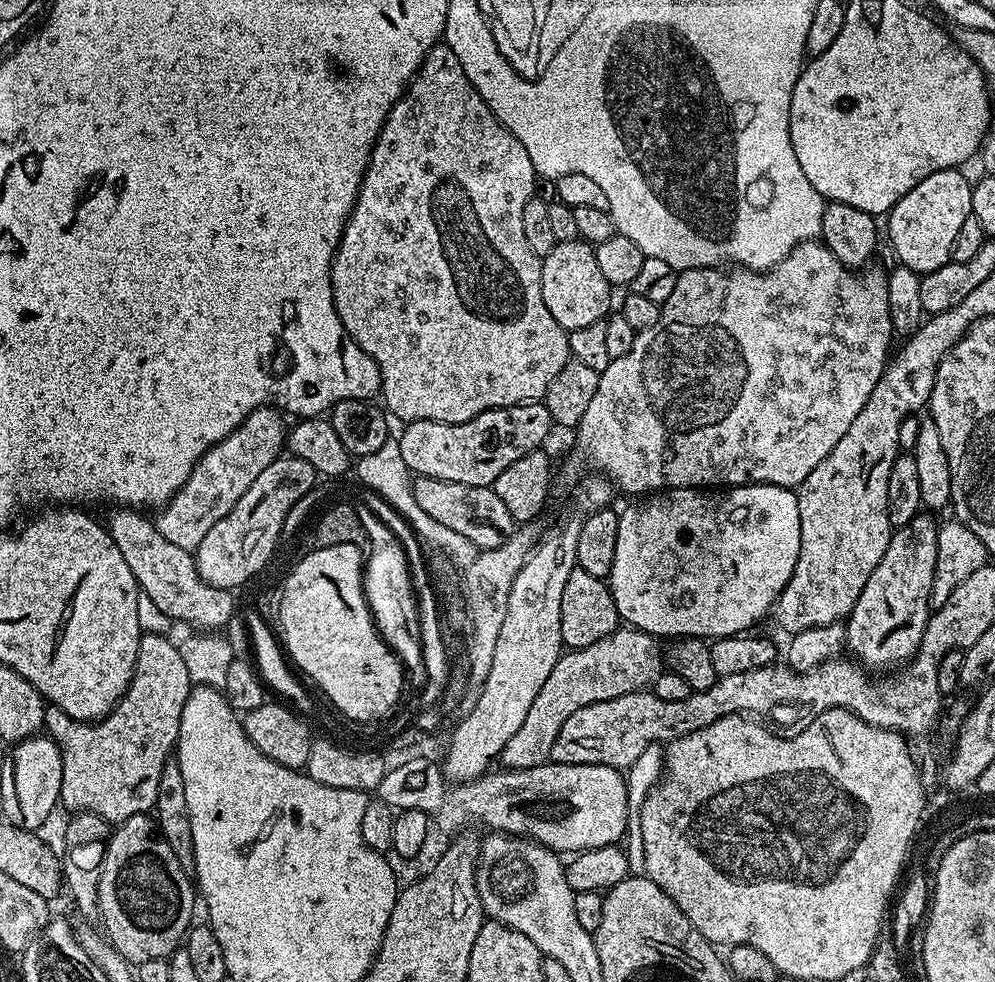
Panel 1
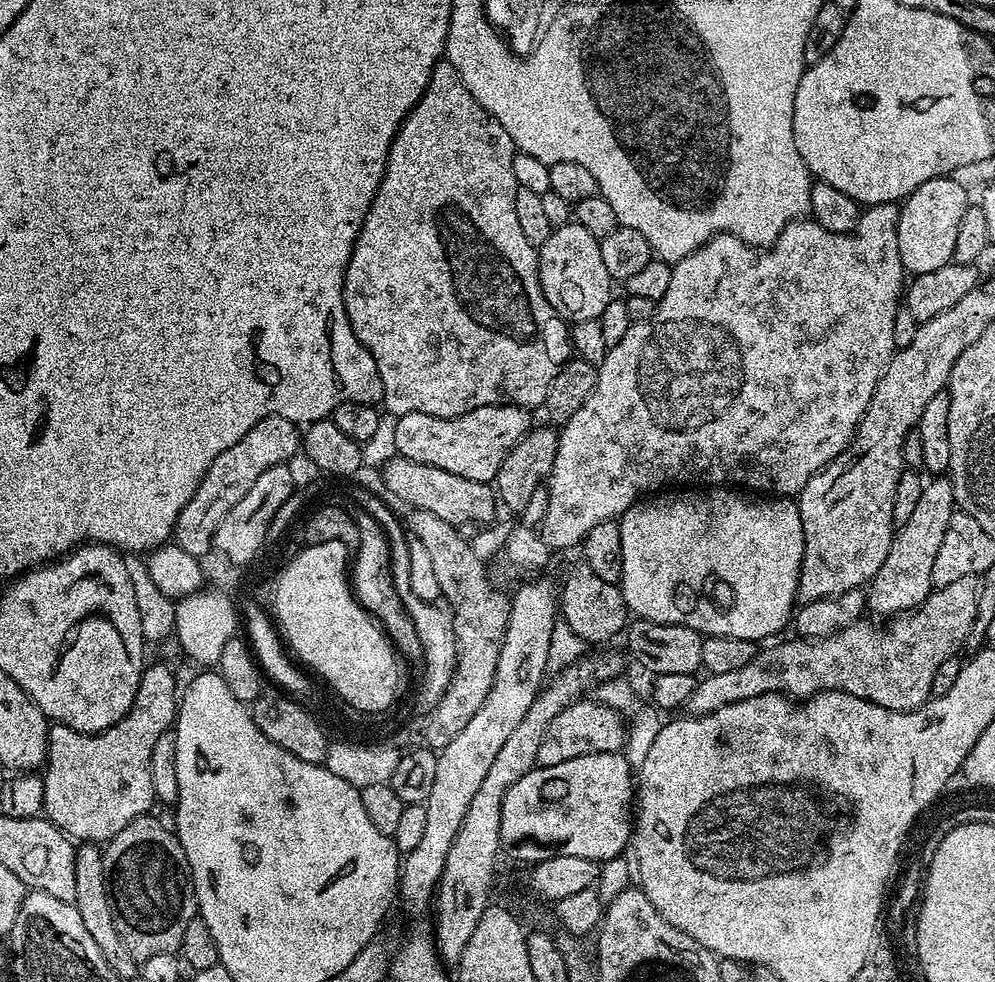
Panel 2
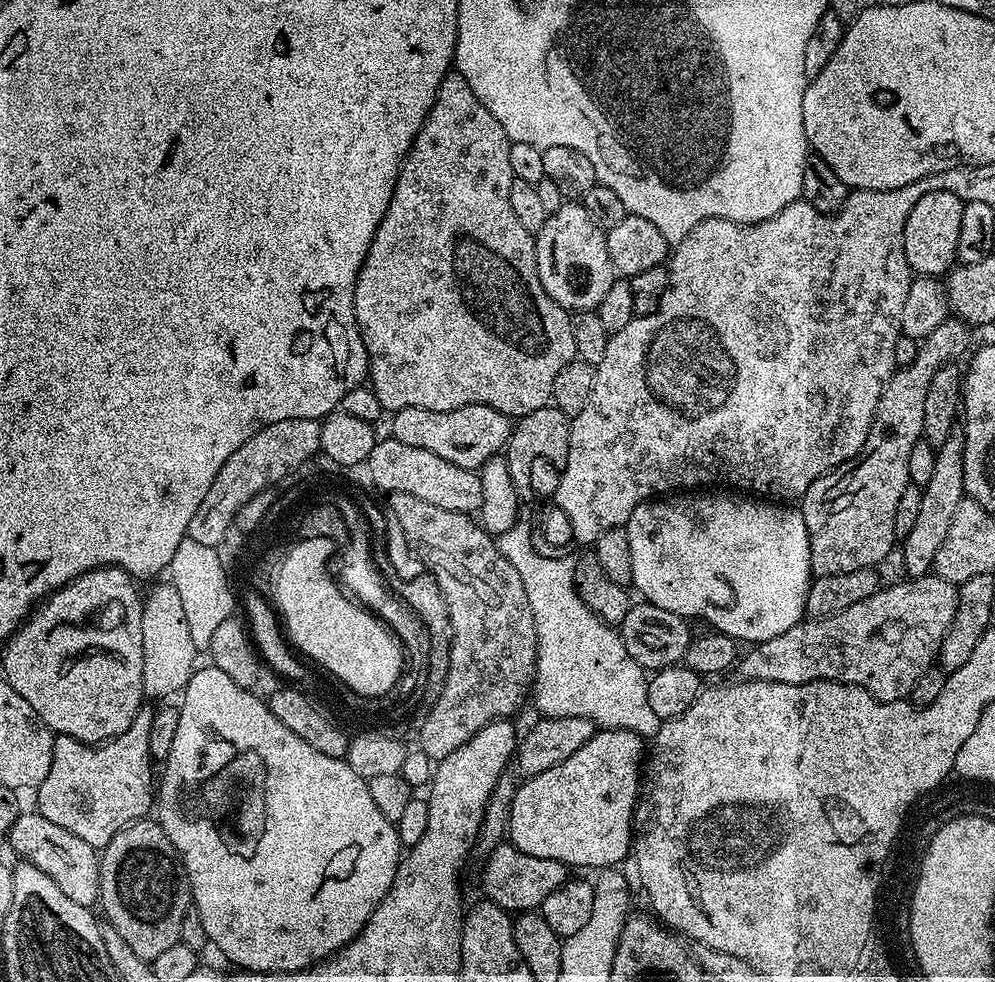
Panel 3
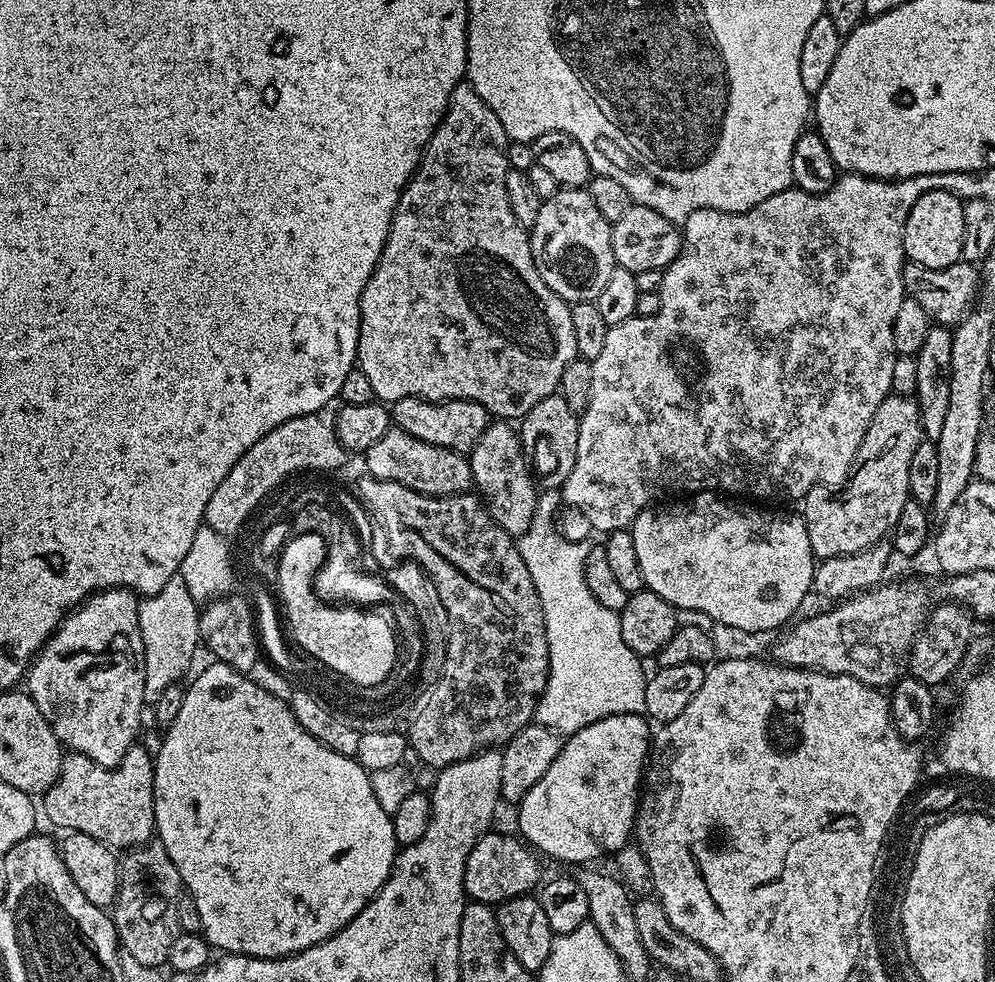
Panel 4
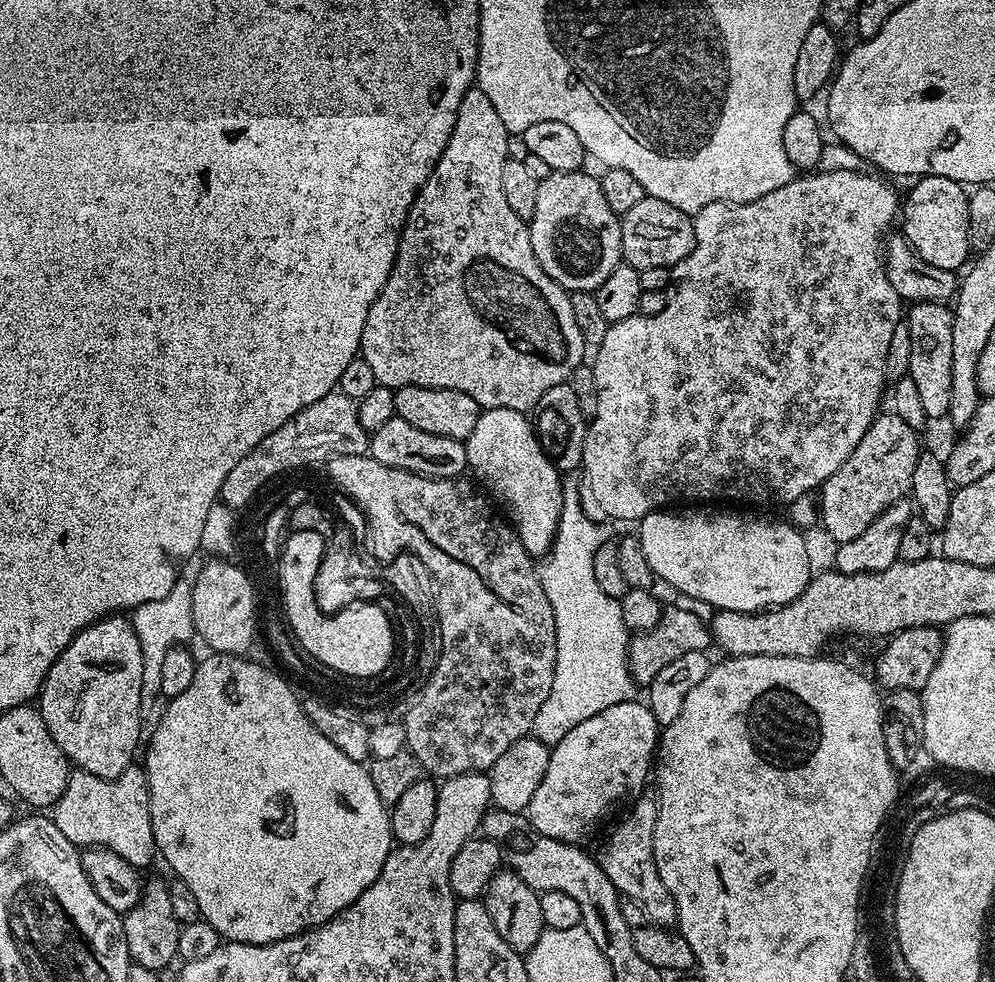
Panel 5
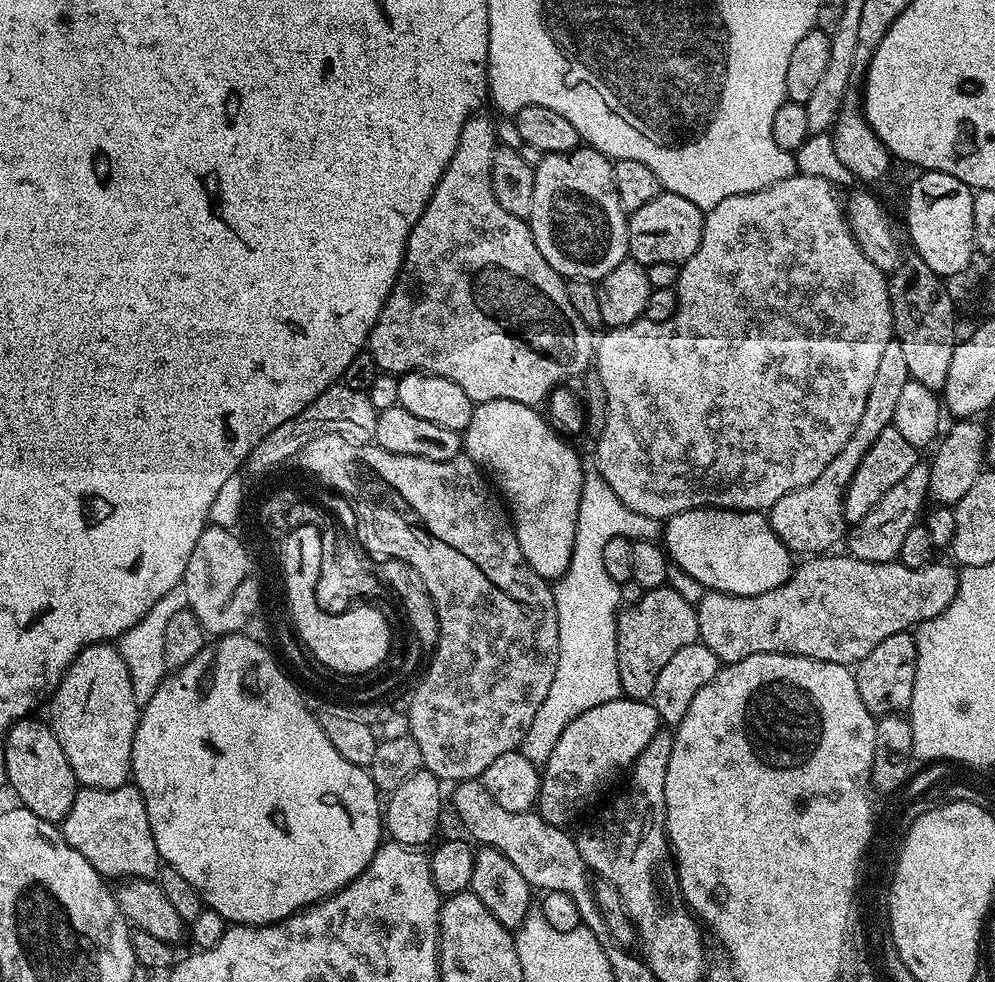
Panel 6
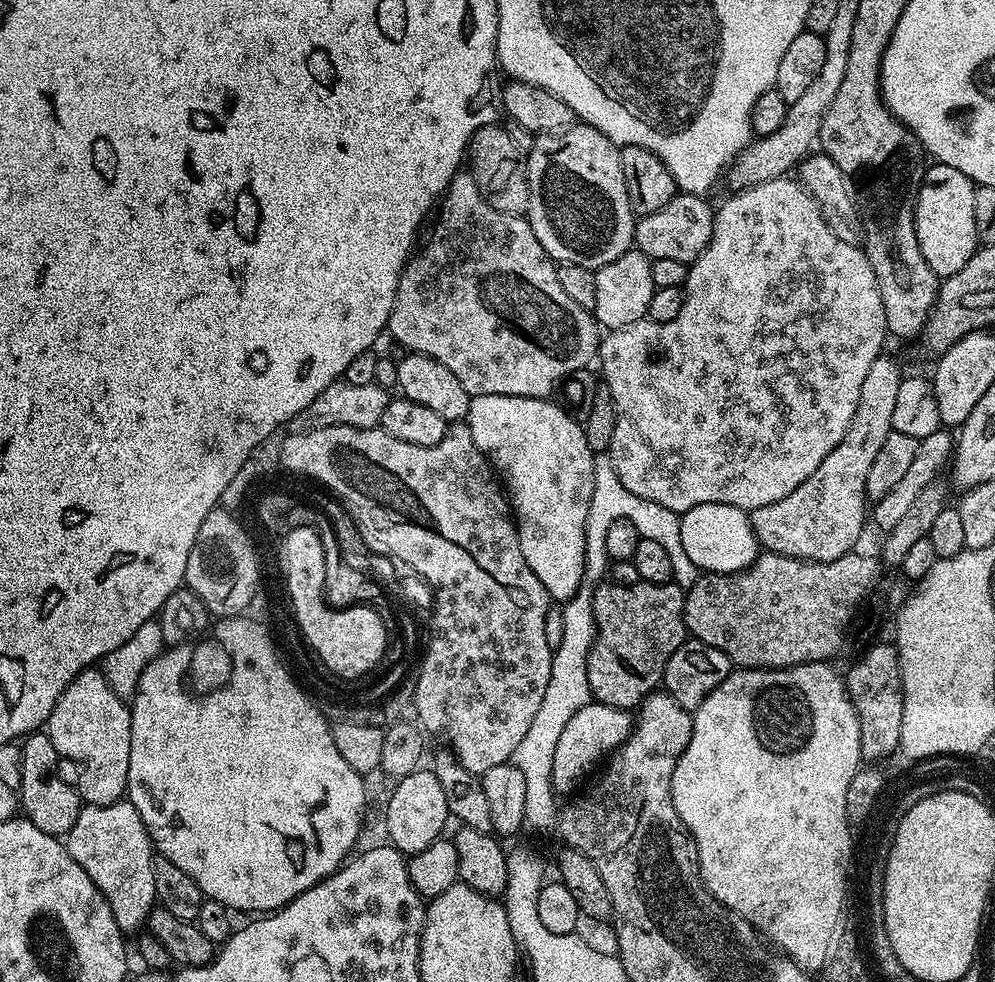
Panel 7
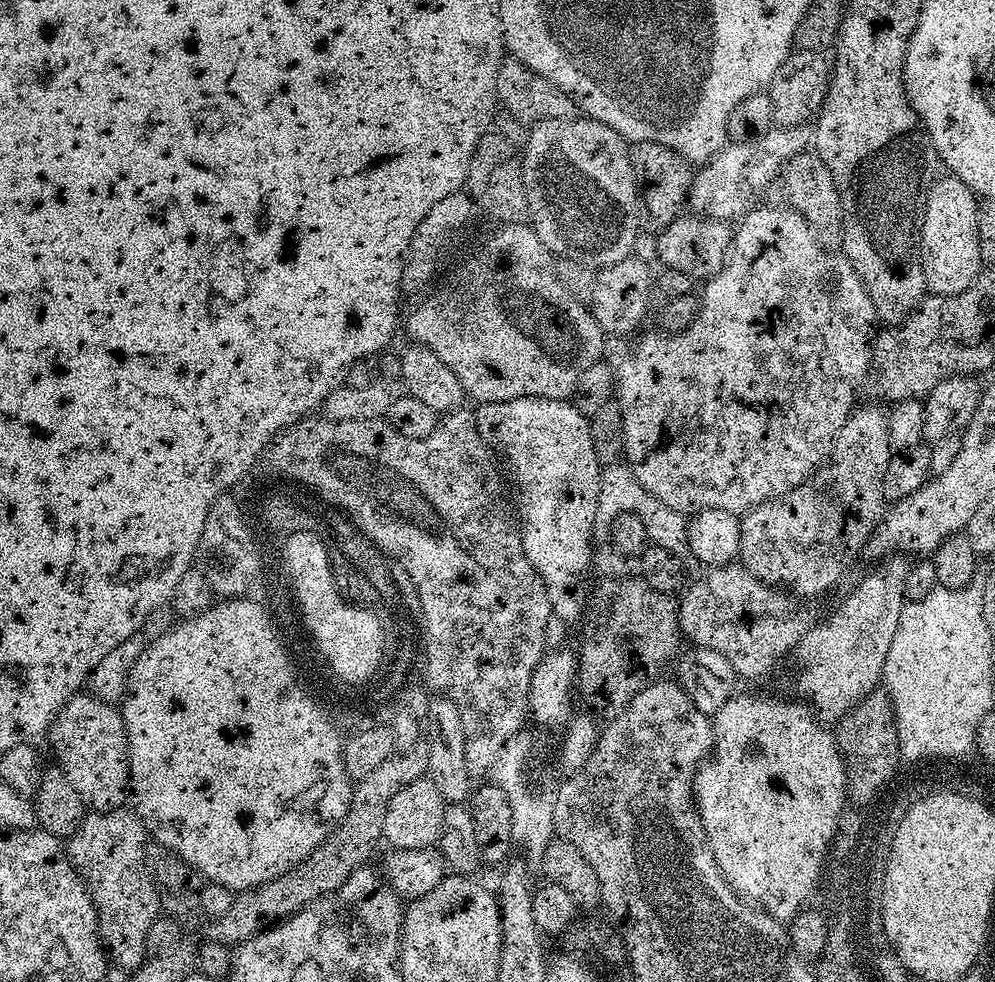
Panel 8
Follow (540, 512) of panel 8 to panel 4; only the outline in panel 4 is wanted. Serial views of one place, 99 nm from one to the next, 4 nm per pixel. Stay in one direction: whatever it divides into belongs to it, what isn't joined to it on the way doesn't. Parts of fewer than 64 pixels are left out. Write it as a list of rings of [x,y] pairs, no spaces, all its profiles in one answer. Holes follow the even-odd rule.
[[[508,422],[489,423],[488,429],[472,447],[472,483],[475,491],[486,501],[489,514],[513,538],[518,538],[530,526],[536,509],[538,487],[532,481],[528,460],[517,429]]]

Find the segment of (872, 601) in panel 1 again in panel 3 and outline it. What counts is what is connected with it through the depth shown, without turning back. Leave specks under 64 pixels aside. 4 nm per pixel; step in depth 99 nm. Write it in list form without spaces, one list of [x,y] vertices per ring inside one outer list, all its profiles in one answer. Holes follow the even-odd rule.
[[[953,434],[942,442],[942,446],[936,449],[934,458],[934,471],[930,474],[930,482],[926,482],[920,488],[922,502],[918,513],[918,519],[914,522],[914,527],[910,529],[910,534],[902,537],[902,548],[904,544],[904,568],[909,577],[926,576],[933,571],[938,546],[942,546],[946,534],[950,530],[950,522],[954,519],[954,510],[958,510],[958,502],[966,498],[964,490],[964,471],[962,470],[962,458],[964,457],[964,438],[963,435]]]

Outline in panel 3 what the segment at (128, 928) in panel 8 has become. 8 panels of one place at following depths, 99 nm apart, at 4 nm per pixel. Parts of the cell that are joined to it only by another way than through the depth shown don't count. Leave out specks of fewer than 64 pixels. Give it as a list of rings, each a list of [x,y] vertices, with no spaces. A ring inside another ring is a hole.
[[[141,707],[140,713],[113,740],[105,744],[83,744],[69,736],[53,739],[54,754],[46,782],[35,789],[35,811],[46,822],[78,834],[82,842],[102,850],[127,824],[145,819],[154,808],[154,761],[150,754],[150,722],[153,709]]]

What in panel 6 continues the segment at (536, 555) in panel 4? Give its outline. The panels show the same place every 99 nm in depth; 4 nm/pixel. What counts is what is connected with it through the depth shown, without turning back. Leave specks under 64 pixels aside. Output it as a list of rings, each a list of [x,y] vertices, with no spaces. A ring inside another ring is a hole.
[[[585,455],[583,462],[584,477],[582,478],[582,498],[578,506],[578,522],[576,523],[574,550],[570,558],[570,566],[566,570],[566,574],[562,574],[559,580],[552,584],[552,593],[554,594],[556,613],[558,614],[558,670],[554,670],[554,682],[550,682],[550,691],[547,692],[542,706],[538,706],[538,714],[534,714],[534,722],[530,722],[530,730],[526,730],[526,738],[520,743],[518,749],[522,754],[526,754],[526,758],[530,758],[530,762],[534,762],[538,766],[543,766],[543,764],[548,761],[550,753],[554,751],[554,745],[558,742],[558,738],[562,738],[562,730],[566,730],[566,726],[570,726],[570,722],[574,722],[574,718],[578,718],[578,714],[586,714],[586,710],[590,710],[594,706],[602,706],[602,702],[621,699],[622,696],[620,679],[618,678],[618,646],[616,645],[616,618],[622,607],[620,585],[614,583],[610,578],[610,574],[606,574],[606,566],[602,566],[602,549],[606,547],[606,542],[610,542],[610,538],[614,538],[615,536],[626,536],[633,542],[637,540],[656,540],[662,528],[661,521],[650,518],[646,514],[638,514],[638,510],[630,510],[630,506],[626,506],[620,501],[618,494],[614,494],[614,490],[610,490],[606,478],[602,478],[602,474],[598,470],[598,462],[596,461],[595,455]]]

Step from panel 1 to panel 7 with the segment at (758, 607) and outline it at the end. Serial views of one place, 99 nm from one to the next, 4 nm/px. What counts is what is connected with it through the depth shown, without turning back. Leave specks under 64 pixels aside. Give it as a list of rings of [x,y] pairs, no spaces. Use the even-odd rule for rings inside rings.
[[[721,504],[694,506],[681,515],[680,533],[686,555],[690,557],[690,562],[694,562],[694,566],[700,568],[701,573],[730,576],[734,572],[744,571],[756,562],[756,535],[749,513],[743,508]]]

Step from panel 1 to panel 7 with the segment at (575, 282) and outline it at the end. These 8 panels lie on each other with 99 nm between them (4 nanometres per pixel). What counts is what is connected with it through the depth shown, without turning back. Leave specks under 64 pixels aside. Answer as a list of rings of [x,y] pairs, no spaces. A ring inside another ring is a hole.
[[[577,123],[576,127],[566,130],[566,134],[539,137],[533,143],[532,149],[527,152],[526,159],[528,162],[528,181],[530,182],[530,206],[528,207],[526,219],[528,225],[534,230],[534,238],[538,238],[538,242],[542,242],[546,254],[551,256],[557,265],[573,264],[574,266],[582,266],[583,268],[595,270],[606,266],[610,262],[614,262],[614,258],[618,258],[623,252],[627,252],[633,247],[637,217],[632,215],[630,198],[626,190],[626,178],[622,178],[620,148],[612,144],[610,138],[606,138],[606,134],[594,130],[588,124]]]

